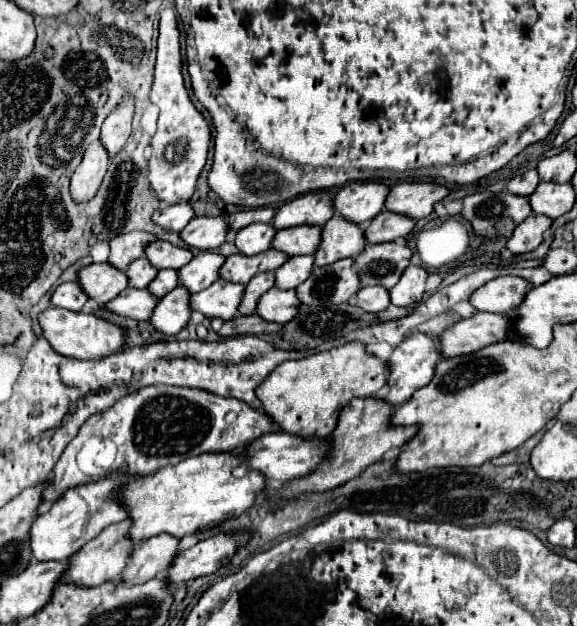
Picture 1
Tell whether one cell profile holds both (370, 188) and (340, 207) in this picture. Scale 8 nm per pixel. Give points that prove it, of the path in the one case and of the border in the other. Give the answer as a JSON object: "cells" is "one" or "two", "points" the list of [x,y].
{"cells":"one","points":[[340,206]]}

